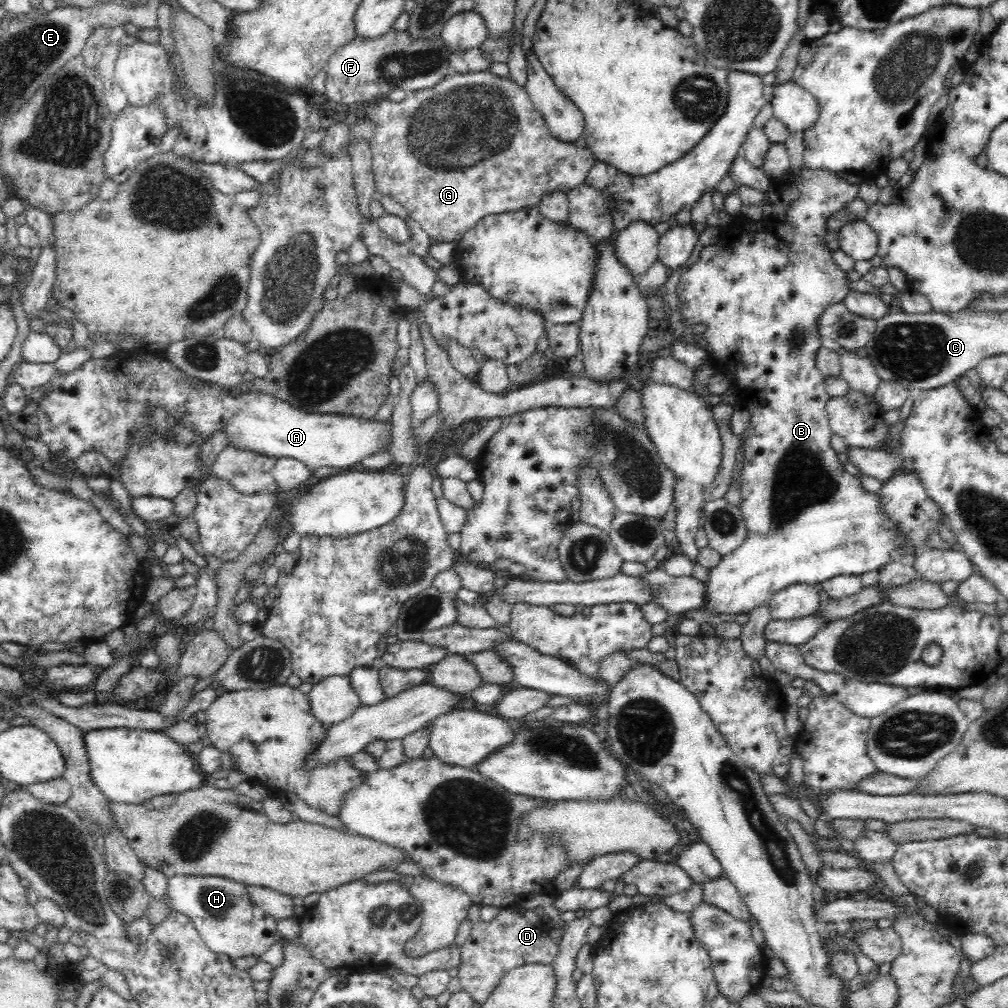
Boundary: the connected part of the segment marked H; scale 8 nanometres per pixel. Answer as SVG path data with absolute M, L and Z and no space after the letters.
M176 875L167 880L166 901L171 911L186 916L192 922L204 945L210 951L218 955L224 954L232 961L244 957L256 957L256 960L260 960L278 938L277 922L252 902L247 886L243 882L219 876Z

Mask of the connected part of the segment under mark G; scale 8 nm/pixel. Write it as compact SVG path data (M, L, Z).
M489 71L448 74L439 80L434 86L421 91L409 92L403 102L393 102L383 99L383 102L372 102L372 106L366 110L366 116L375 122L375 135L369 142L371 155L373 156L373 173L375 178L375 190L390 200L396 200L406 210L408 216L414 219L428 233L428 236L435 238L439 243L458 241L462 238L468 228L472 228L480 218L491 214L502 214L512 212L520 208L538 205L540 196L546 192L567 193L577 186L584 185L590 169L598 162L595 154L588 148L578 147L574 143L565 143L552 136L548 130L543 116L536 110L531 99L526 93L525 87L519 86L511 78L496 77Z

